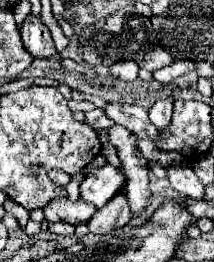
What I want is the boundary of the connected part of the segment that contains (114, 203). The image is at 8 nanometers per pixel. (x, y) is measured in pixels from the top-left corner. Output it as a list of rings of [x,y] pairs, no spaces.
[[[121,189],[105,207],[101,207],[91,219],[89,219],[89,231],[95,235],[105,235],[113,229],[119,229],[127,225],[131,219],[131,209],[125,197],[125,189]]]

